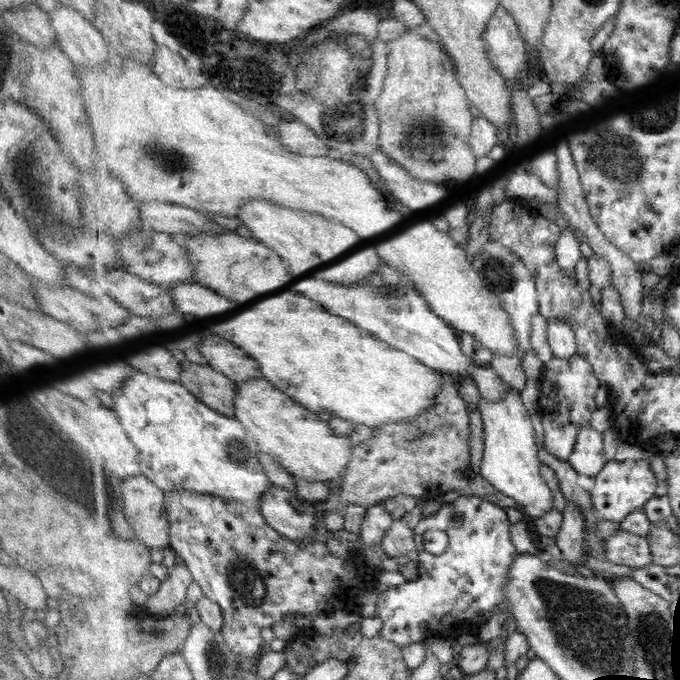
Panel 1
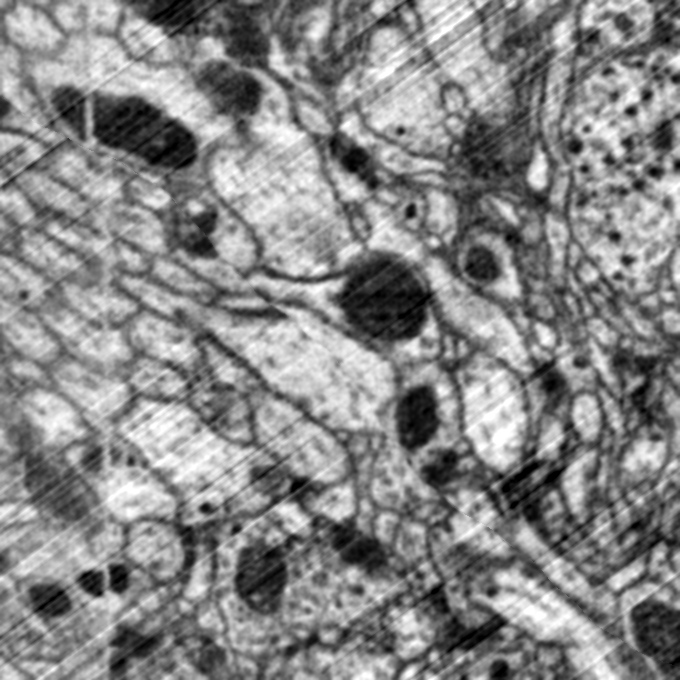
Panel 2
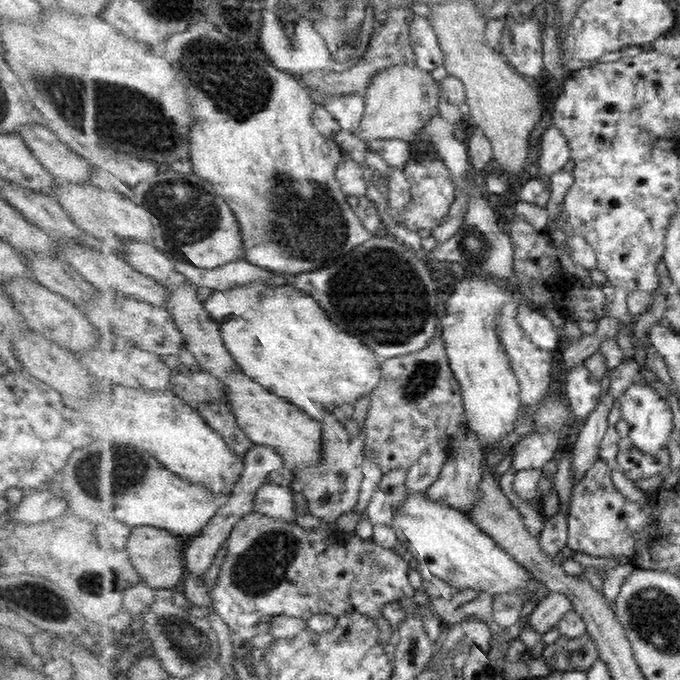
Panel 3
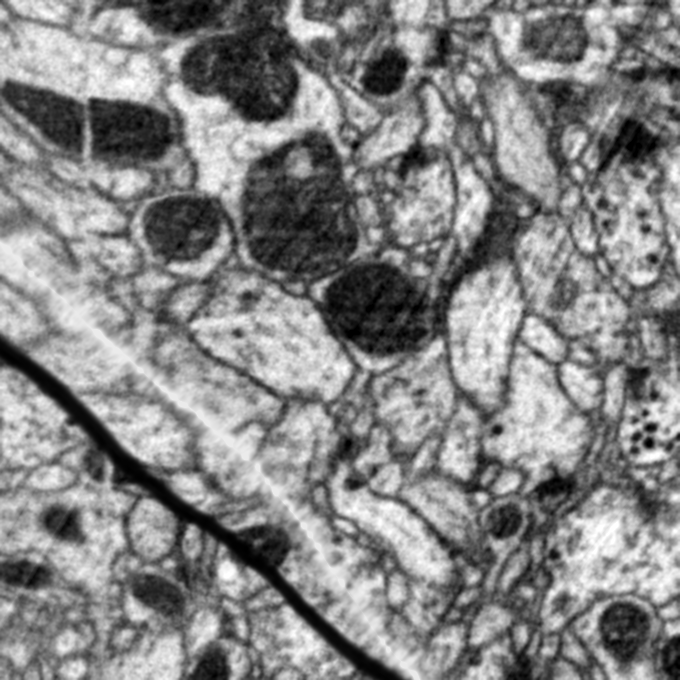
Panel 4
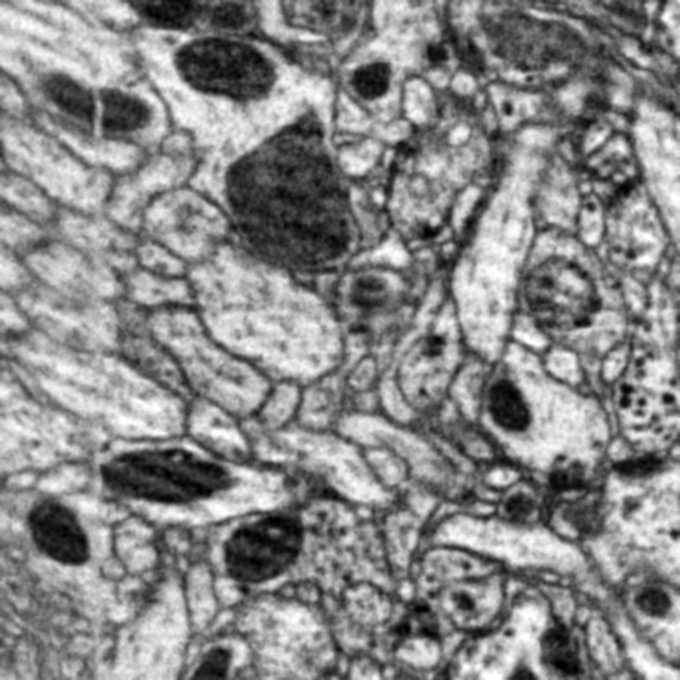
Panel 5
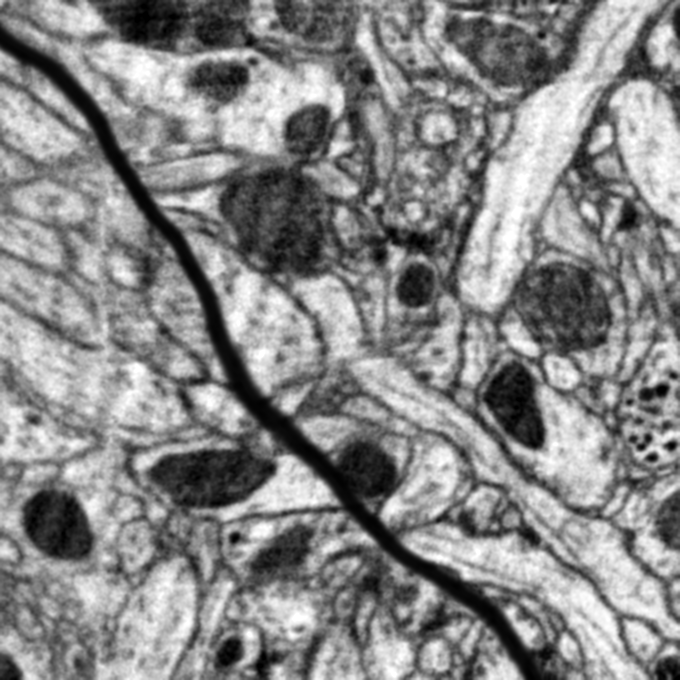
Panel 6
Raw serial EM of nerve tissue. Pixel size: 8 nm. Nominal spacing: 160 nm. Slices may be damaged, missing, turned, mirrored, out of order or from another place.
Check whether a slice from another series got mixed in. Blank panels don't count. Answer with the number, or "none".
none

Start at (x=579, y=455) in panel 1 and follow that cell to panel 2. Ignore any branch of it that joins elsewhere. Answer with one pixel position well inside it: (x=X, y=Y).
(x=587, y=414)

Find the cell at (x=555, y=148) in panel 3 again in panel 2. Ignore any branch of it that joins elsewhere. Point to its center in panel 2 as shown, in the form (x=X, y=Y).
(x=539, y=172)

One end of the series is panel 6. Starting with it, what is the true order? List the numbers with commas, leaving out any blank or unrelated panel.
6, 5, 4, 3, 2, 1

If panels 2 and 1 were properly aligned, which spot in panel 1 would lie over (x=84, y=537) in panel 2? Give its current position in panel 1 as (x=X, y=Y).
(x=80, y=499)

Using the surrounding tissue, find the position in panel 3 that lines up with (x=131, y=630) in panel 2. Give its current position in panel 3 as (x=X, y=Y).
(x=131, y=633)

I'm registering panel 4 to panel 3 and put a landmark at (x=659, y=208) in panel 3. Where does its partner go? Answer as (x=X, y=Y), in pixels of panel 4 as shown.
(x=663, y=208)

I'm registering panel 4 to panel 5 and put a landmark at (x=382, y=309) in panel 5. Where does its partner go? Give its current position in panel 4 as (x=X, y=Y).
(x=375, y=314)

